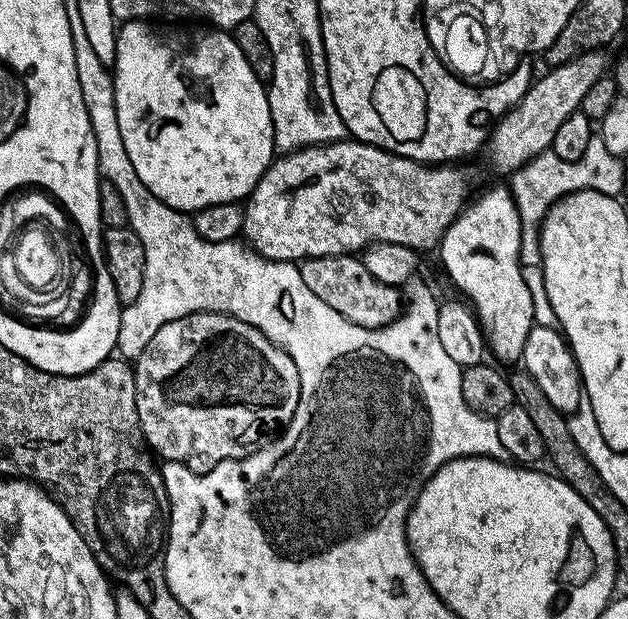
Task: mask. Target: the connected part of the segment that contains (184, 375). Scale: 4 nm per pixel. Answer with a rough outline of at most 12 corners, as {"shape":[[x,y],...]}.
{"shape":[[224,313],[133,361],[144,442],[207,473],[282,430],[297,363]]}

